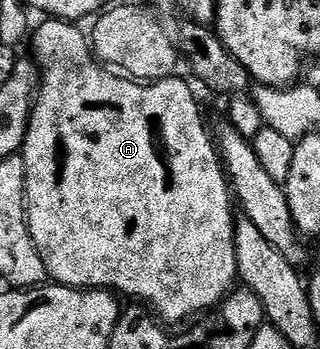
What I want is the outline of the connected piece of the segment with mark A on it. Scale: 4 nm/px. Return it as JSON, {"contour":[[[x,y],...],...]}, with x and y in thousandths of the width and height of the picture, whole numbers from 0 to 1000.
{"contour":[[[141,57],[141,66],[119,86],[113,77],[97,97],[97,155],[128,215],[128,244],[116,252],[116,278],[103,295],[78,415],[66,424],[63,447],[84,481],[78,593],[109,711],[122,711],[122,734],[134,734],[134,756],[169,811],[238,819],[247,831],[334,831],[369,848],[394,842],[403,860],[438,860],[503,917],[544,911],[566,923],[575,911],[613,914],[681,877],[744,805],[728,662],[734,579],[722,564],[716,513],[684,433],[659,393],[656,364],[641,364],[628,304],[584,238],[563,235],[553,218],[531,218],[497,235],[456,241],[331,195],[297,163],[269,89],[263,97],[241,74],[250,72],[216,57]]]}

